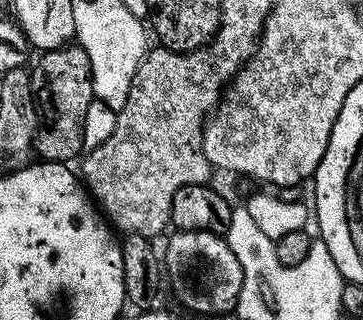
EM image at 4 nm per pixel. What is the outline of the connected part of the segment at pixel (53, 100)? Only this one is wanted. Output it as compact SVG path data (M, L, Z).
M77 43L66 44L59 50L43 52L39 58L39 71L34 69L29 74L35 96L46 95L46 115L44 111L44 125L37 129L33 150L43 160L69 164L70 159L77 160L83 154L84 117L88 114L88 105L92 105L95 99L90 59Z

